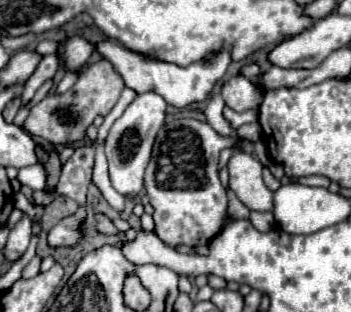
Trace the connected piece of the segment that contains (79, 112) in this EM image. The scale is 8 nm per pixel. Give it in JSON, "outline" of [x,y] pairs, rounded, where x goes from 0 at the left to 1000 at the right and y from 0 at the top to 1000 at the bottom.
{"outline":[[[291,189],[245,215],[234,247],[199,292],[142,298],[114,330],[103,330],[68,388],[68,413],[91,439],[120,439],[125,452],[154,465],[211,465],[222,452],[239,452],[245,413],[279,369],[308,369],[319,356],[348,285],[353,285],[348,247],[336,240],[336,228],[325,228],[313,196]]]}

